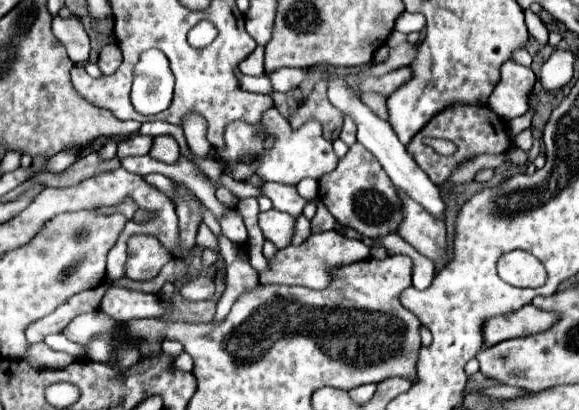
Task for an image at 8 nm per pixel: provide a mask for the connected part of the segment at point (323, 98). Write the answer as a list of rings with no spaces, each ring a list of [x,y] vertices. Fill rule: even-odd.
[[[316,82],[310,96],[290,112],[288,122],[292,128],[300,128],[306,120],[312,118],[316,118],[322,124],[326,138],[328,138],[328,130],[330,130],[330,138],[336,138],[342,130],[343,114],[330,104],[324,82]]]

